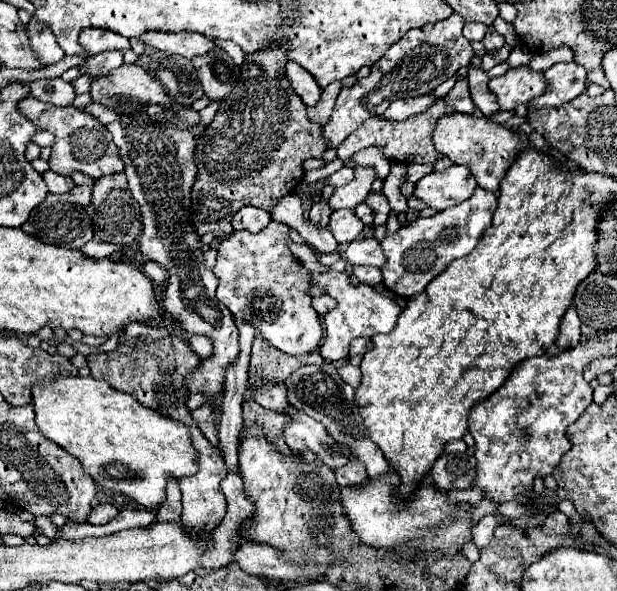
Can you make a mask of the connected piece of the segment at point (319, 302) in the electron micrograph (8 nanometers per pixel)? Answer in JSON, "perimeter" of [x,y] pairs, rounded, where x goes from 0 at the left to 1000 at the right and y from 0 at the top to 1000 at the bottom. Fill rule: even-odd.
{"perimeter":[[[520,499],[520,503],[507,503],[507,519],[517,533],[527,533],[533,523],[543,519],[543,506],[533,499]]]}

